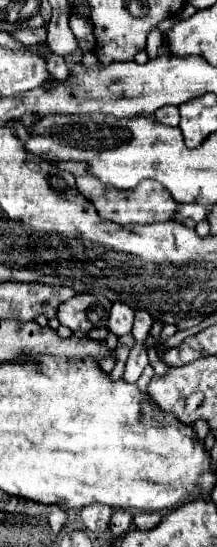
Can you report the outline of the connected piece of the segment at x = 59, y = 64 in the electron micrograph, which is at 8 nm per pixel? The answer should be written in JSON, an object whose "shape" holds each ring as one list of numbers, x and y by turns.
{"shape":[[37,46,37,48,43,50,45,56,49,58,49,74,51,74,51,78,55,78,59,82,65,82,69,78,69,68,65,66,65,58,53,54,47,46]]}

